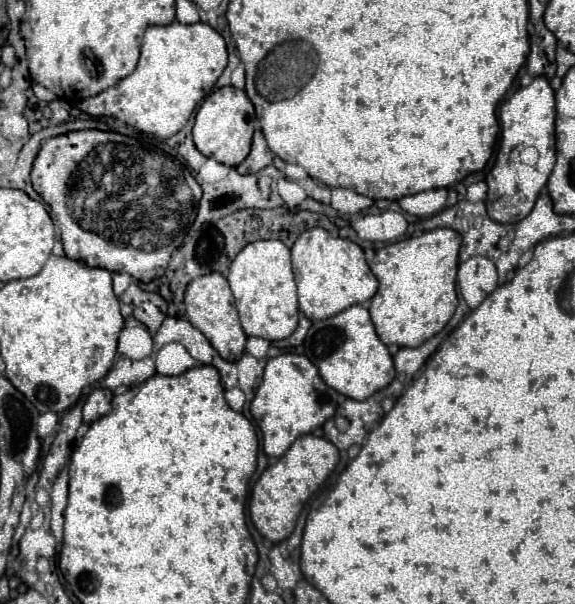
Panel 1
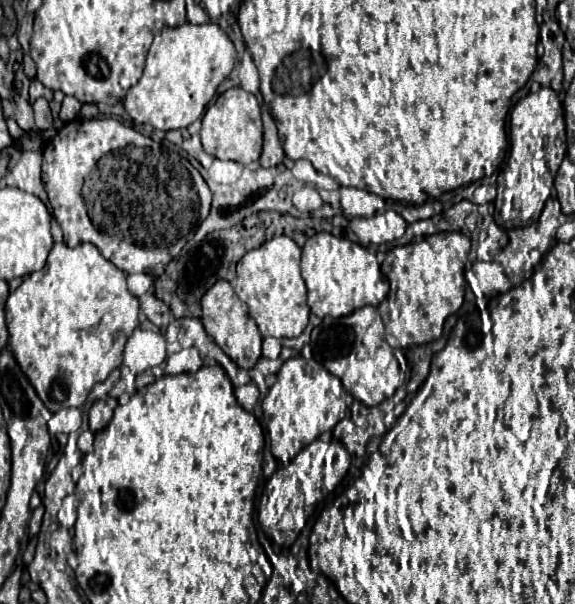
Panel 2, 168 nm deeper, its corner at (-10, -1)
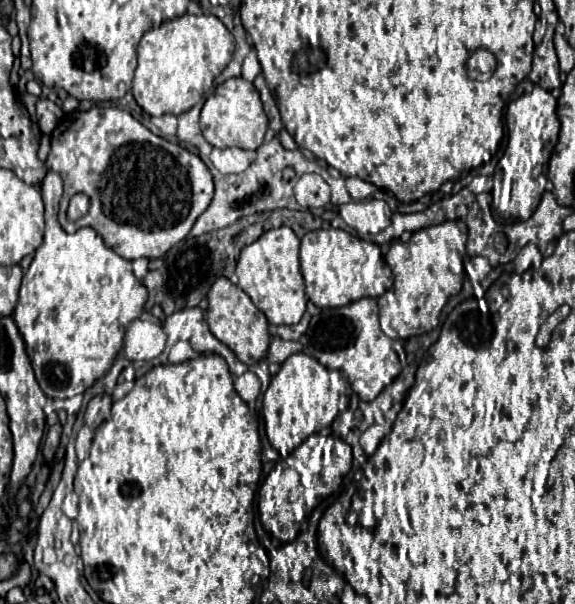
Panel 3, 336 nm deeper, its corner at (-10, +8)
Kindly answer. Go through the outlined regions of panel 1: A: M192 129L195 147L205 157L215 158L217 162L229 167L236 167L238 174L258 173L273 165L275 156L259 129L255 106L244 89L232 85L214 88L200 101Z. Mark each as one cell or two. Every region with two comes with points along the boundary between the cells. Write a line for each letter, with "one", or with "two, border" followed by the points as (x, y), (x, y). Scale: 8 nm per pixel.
A: two, border (258, 127), (251, 138), (250, 149), (247, 155), (235, 166)

